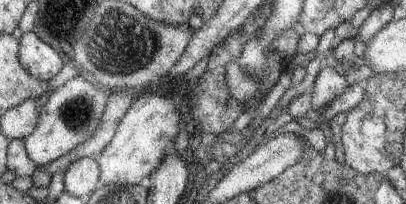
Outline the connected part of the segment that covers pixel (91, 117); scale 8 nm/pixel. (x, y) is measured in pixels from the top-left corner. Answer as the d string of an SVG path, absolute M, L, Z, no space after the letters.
M85 74L70 79L52 91L46 105L38 115L38 125L23 141L28 157L38 166L52 163L72 151L78 143L88 140L100 126L106 110L109 92L94 84Z

